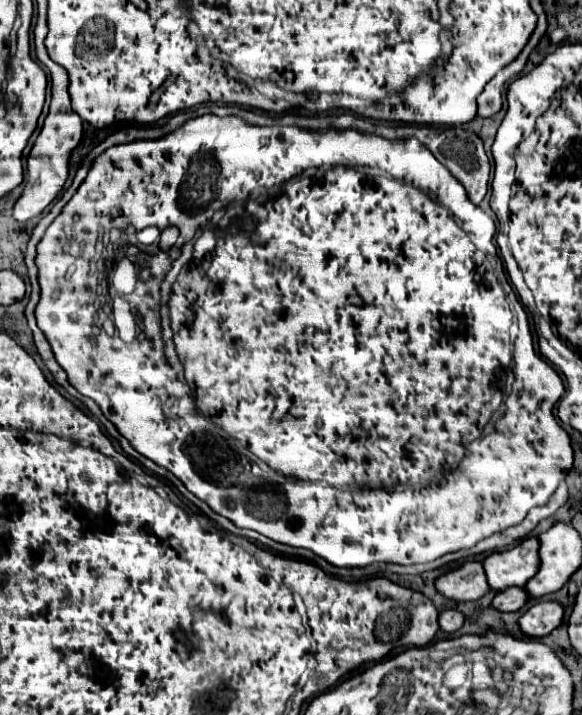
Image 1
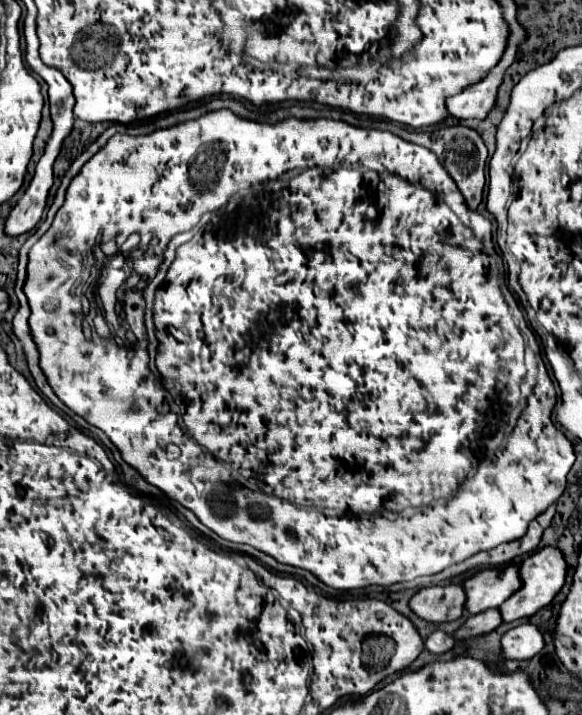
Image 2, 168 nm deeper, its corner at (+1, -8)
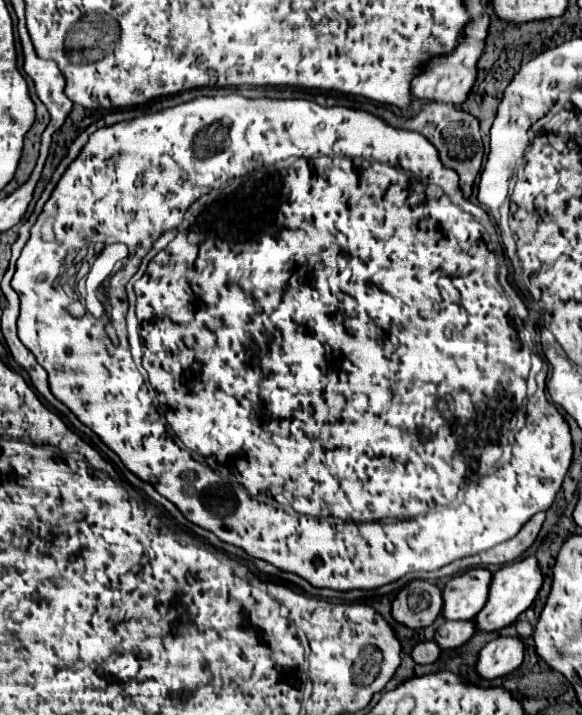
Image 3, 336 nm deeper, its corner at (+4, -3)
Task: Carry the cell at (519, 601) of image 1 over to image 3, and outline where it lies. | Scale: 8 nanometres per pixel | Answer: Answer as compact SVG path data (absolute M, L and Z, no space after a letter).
M471 620L469 622L443 622L437 628L433 640L439 644L441 650L451 650L465 644L473 634L475 634L475 624Z

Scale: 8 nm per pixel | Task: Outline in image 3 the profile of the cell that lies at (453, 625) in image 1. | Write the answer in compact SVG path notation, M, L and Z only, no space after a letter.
M429 640L429 642L419 642L413 648L411 658L415 660L415 664L421 664L423 666L423 664L433 664L439 658L439 654L441 654L439 646L433 640Z

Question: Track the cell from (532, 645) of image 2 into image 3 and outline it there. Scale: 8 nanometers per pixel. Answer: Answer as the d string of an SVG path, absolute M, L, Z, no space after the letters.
M495 638L477 658L475 672L483 680L495 680L519 668L523 662L523 644L519 638Z

